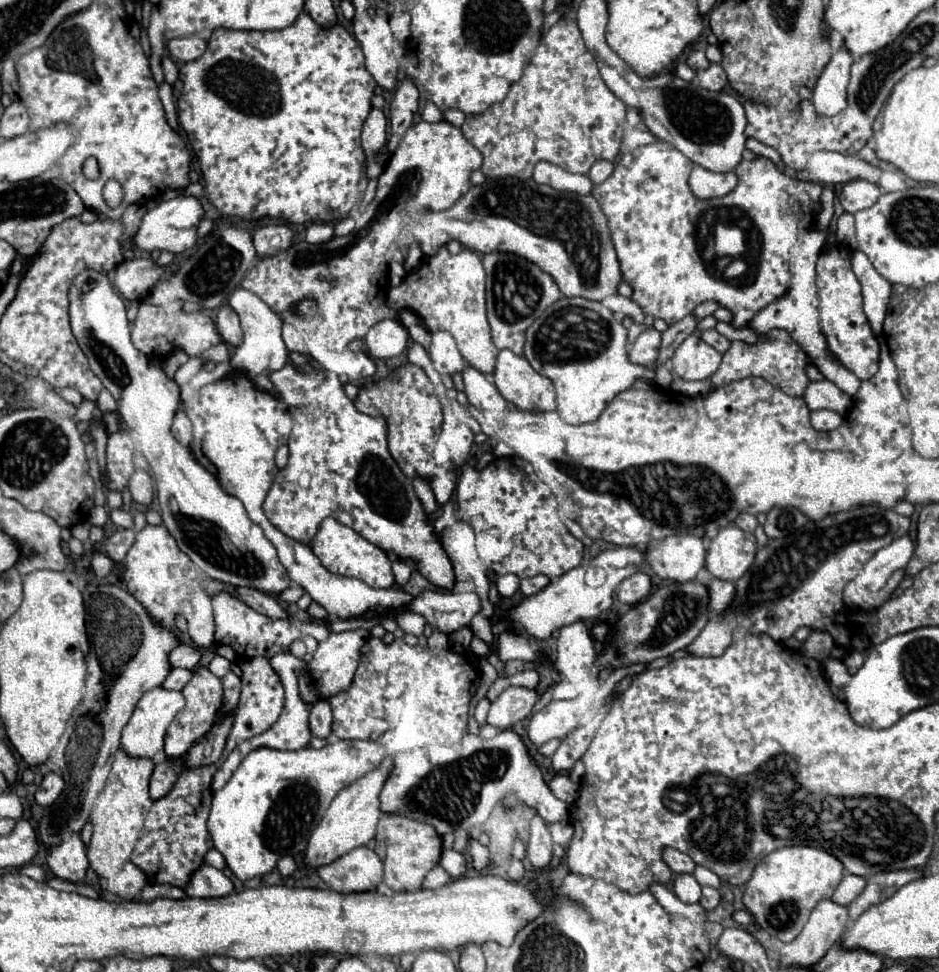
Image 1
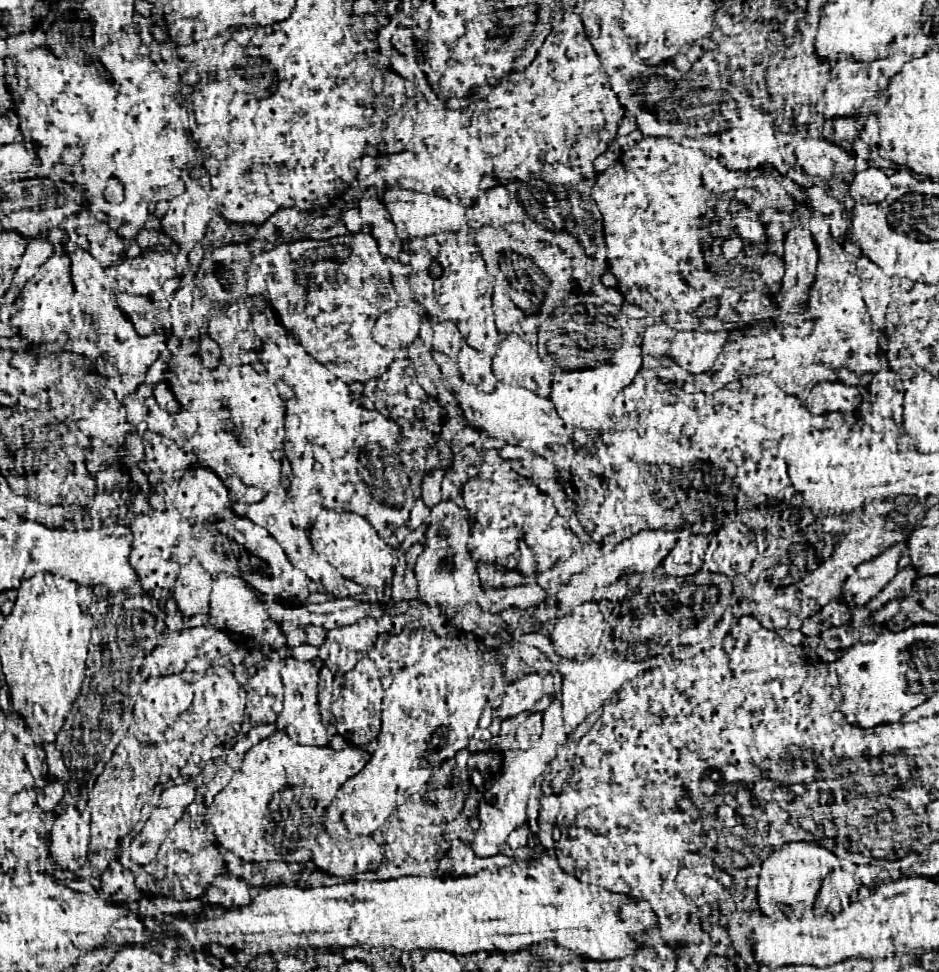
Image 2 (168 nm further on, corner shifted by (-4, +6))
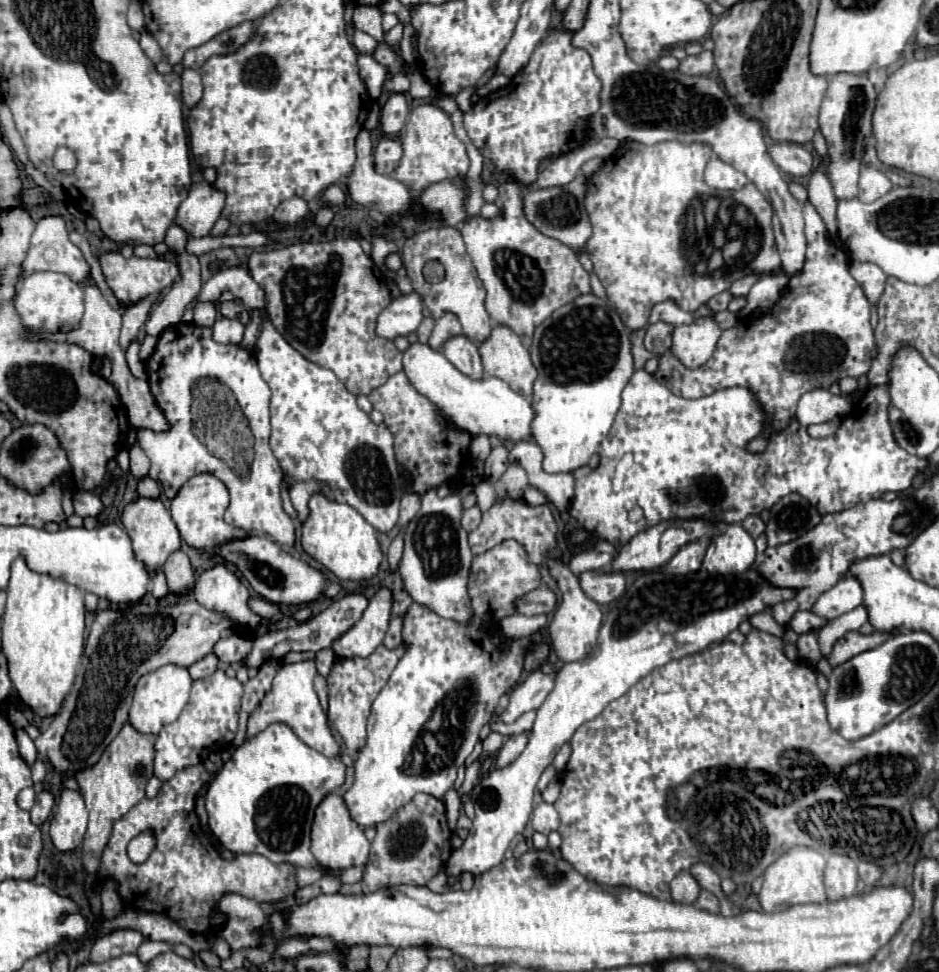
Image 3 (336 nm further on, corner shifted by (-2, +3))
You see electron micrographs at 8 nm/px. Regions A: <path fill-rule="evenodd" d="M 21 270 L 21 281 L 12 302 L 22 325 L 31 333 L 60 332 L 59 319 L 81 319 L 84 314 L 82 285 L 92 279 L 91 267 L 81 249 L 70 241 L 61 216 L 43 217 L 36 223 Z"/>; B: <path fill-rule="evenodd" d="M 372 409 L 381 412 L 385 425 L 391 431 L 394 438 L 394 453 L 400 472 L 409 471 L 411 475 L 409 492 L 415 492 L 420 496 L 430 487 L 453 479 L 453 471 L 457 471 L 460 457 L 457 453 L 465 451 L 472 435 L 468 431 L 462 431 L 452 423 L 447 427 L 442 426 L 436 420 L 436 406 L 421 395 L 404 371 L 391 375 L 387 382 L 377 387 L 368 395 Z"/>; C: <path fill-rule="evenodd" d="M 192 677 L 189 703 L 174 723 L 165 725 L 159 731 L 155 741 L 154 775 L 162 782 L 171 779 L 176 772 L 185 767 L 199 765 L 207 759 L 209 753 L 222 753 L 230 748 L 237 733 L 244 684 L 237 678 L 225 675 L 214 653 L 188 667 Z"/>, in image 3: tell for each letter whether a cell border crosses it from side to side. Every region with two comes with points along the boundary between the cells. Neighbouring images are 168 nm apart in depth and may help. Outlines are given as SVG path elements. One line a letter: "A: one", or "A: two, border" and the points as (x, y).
A: two, border (21, 279), (34, 271), (51, 270), (63, 272), (81, 286)
B: one
C: two, border (220, 666), (207, 676), (192, 680)

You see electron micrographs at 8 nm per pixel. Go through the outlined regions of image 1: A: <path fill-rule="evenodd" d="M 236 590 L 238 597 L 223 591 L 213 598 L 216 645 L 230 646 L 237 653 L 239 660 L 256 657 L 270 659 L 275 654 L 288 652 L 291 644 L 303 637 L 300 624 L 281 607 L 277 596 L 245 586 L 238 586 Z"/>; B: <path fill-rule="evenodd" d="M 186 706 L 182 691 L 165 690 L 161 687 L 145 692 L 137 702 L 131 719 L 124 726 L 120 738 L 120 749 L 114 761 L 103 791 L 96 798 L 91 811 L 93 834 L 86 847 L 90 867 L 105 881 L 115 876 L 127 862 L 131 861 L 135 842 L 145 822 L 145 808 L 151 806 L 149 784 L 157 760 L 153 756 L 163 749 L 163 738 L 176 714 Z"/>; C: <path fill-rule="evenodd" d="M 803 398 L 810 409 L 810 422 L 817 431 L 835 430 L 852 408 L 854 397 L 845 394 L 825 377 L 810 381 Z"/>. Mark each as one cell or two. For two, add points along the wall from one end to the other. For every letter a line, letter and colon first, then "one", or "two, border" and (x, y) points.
A: two, border (237, 597), (256, 611), (269, 617), (290, 618)
B: two, border (120, 749), (129, 756), (152, 759)
C: two, border (810, 411), (821, 408), (832, 409), (843, 417)

